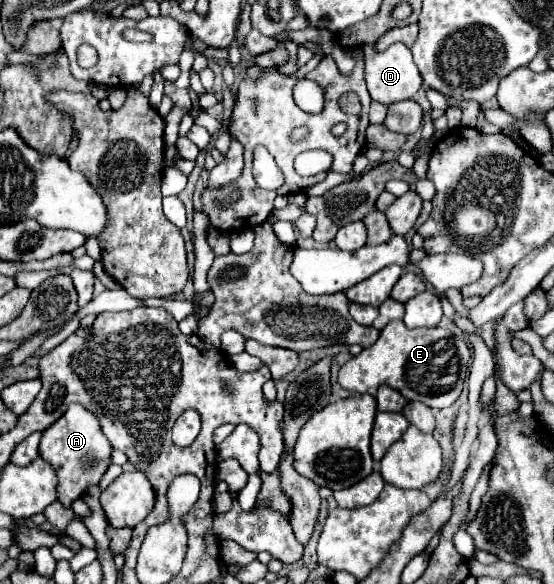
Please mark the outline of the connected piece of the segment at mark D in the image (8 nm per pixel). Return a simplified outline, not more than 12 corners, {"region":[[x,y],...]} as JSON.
{"region":[[406,45],[364,47],[370,97],[412,99],[422,77]]}

